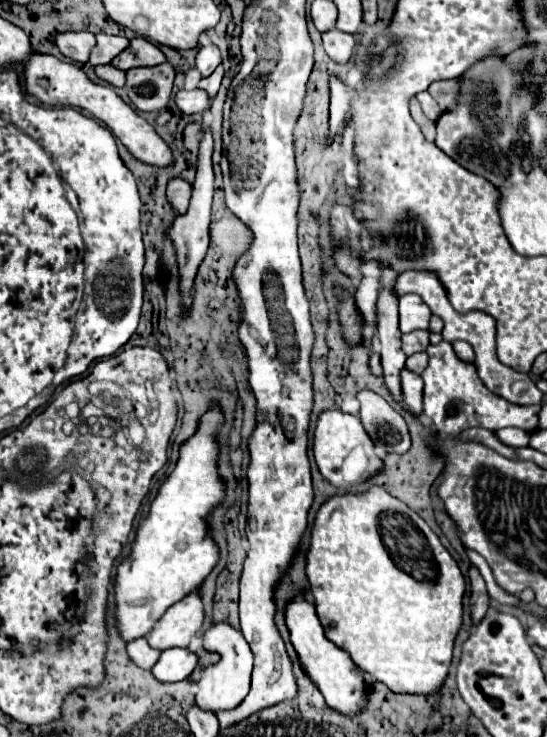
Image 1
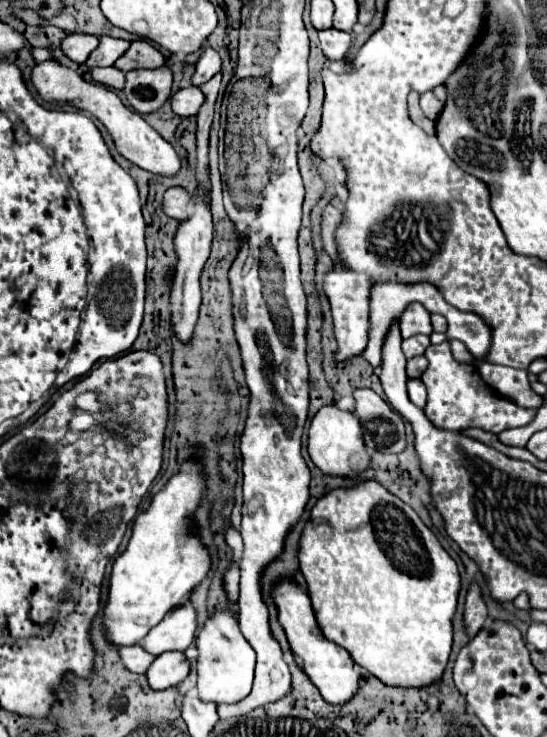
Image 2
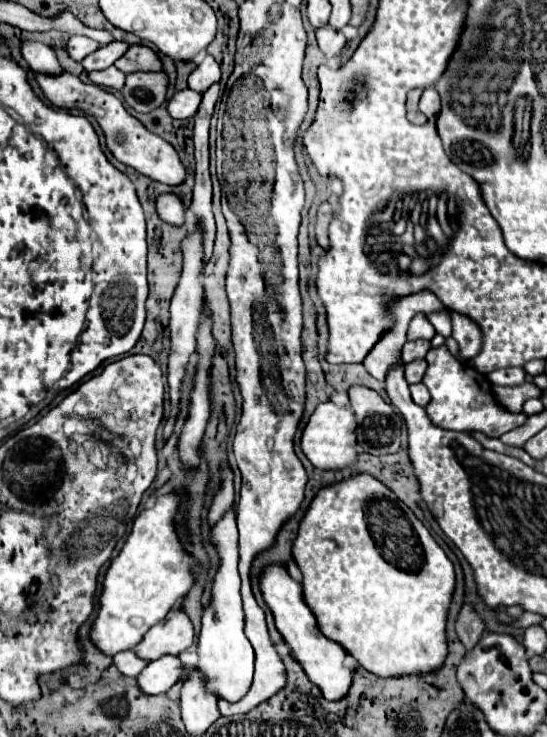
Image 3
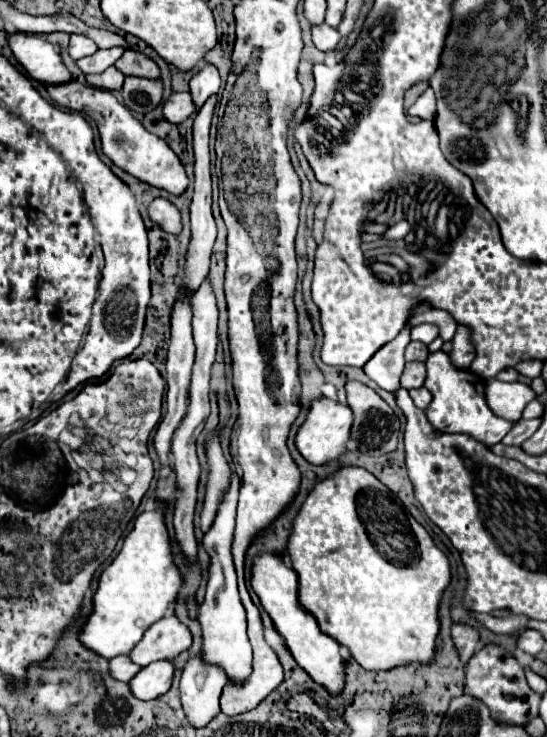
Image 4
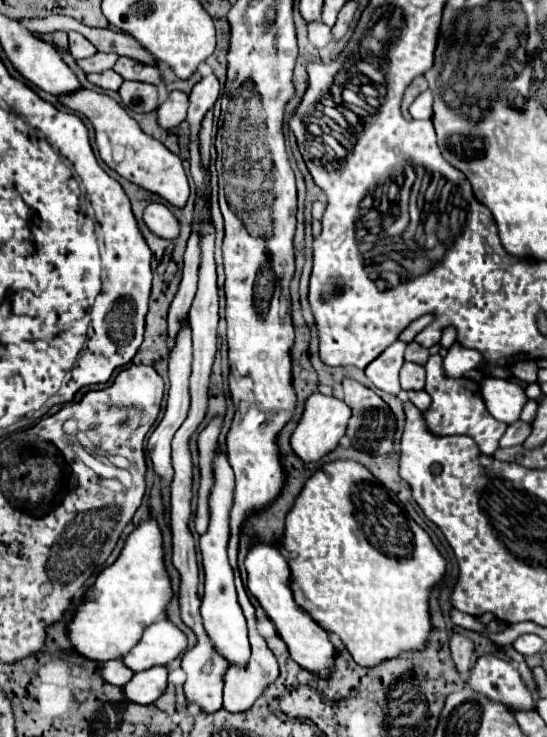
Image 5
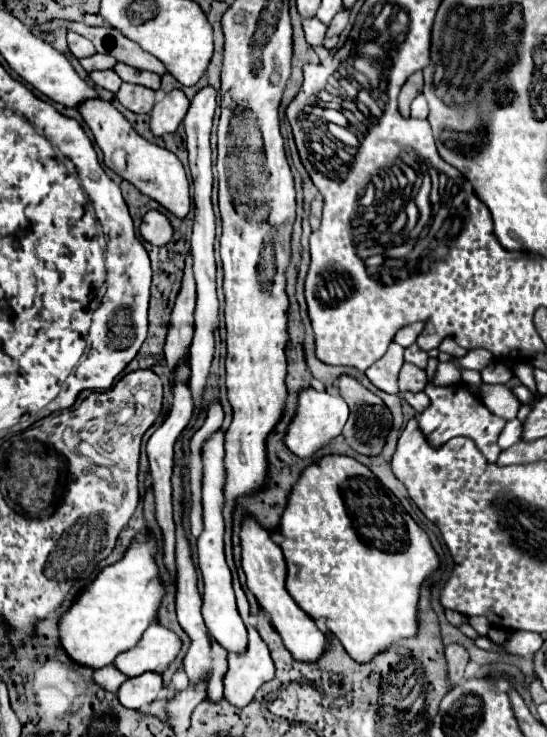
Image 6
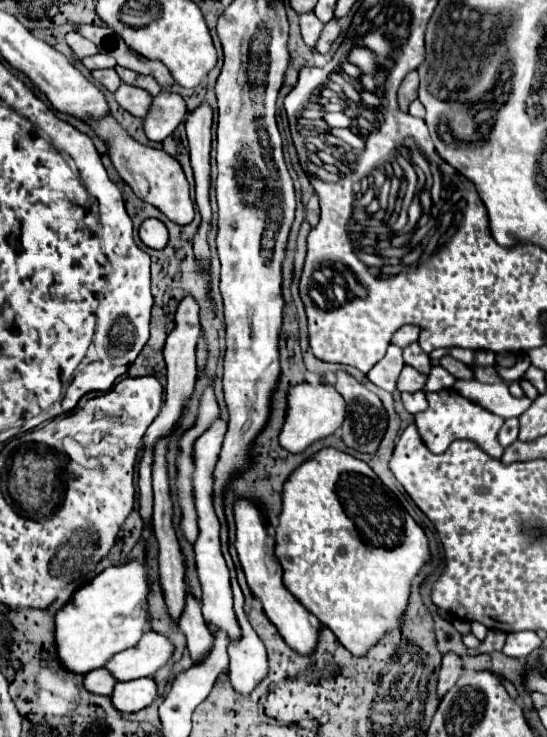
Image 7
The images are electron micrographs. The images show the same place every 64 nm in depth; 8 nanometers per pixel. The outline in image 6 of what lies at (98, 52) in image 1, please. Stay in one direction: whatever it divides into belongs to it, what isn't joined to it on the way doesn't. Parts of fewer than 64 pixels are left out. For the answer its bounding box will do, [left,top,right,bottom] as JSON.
[80,54,116,72]

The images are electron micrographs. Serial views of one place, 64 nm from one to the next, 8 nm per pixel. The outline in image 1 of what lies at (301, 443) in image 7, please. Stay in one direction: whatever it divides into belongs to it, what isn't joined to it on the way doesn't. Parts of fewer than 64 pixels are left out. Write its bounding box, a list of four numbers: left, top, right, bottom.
[314,408,384,488]

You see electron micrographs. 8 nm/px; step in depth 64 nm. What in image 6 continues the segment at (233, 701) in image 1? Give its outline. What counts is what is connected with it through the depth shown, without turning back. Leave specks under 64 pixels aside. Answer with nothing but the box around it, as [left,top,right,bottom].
[198,430,248,654]

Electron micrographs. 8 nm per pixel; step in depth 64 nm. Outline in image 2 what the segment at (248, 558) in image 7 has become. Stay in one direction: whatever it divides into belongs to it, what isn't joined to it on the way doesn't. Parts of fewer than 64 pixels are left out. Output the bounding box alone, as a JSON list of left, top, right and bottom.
[274,582,362,706]

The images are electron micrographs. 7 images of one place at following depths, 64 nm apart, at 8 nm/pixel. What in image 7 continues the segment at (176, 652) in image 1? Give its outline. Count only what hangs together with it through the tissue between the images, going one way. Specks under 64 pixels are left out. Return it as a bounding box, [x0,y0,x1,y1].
[112,678,158,714]

